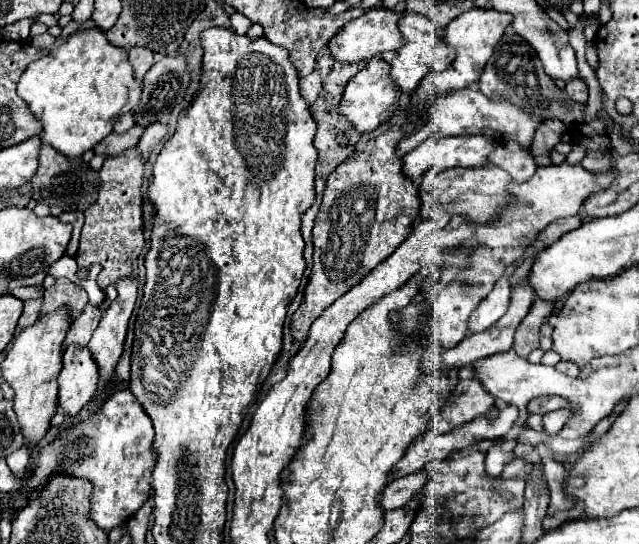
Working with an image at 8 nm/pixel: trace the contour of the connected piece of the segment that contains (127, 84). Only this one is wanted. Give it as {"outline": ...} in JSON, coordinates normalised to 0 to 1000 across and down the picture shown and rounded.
{"outline":[[[141,51],[141,55],[122,55],[122,59],[116,59],[103,77],[91,81],[88,92],[78,92],[75,103],[69,103],[69,107],[50,114],[50,118],[38,129],[38,136],[31,140],[31,151],[28,151],[28,176],[44,191],[50,213],[66,228],[66,261],[78,265],[81,272],[88,272],[94,283],[100,283],[100,287],[106,287],[106,290],[122,290],[122,287],[128,287],[135,276],[144,276],[156,257],[163,257],[163,250],[169,250],[169,246],[175,243],[175,228],[182,224],[186,213],[216,197],[219,188],[219,154],[216,154],[216,151],[210,147],[210,140],[207,140],[207,121],[203,121],[203,114],[200,114],[200,96],[197,96],[197,92],[188,92],[188,88],[182,88],[182,85],[175,85],[160,55]]]}

